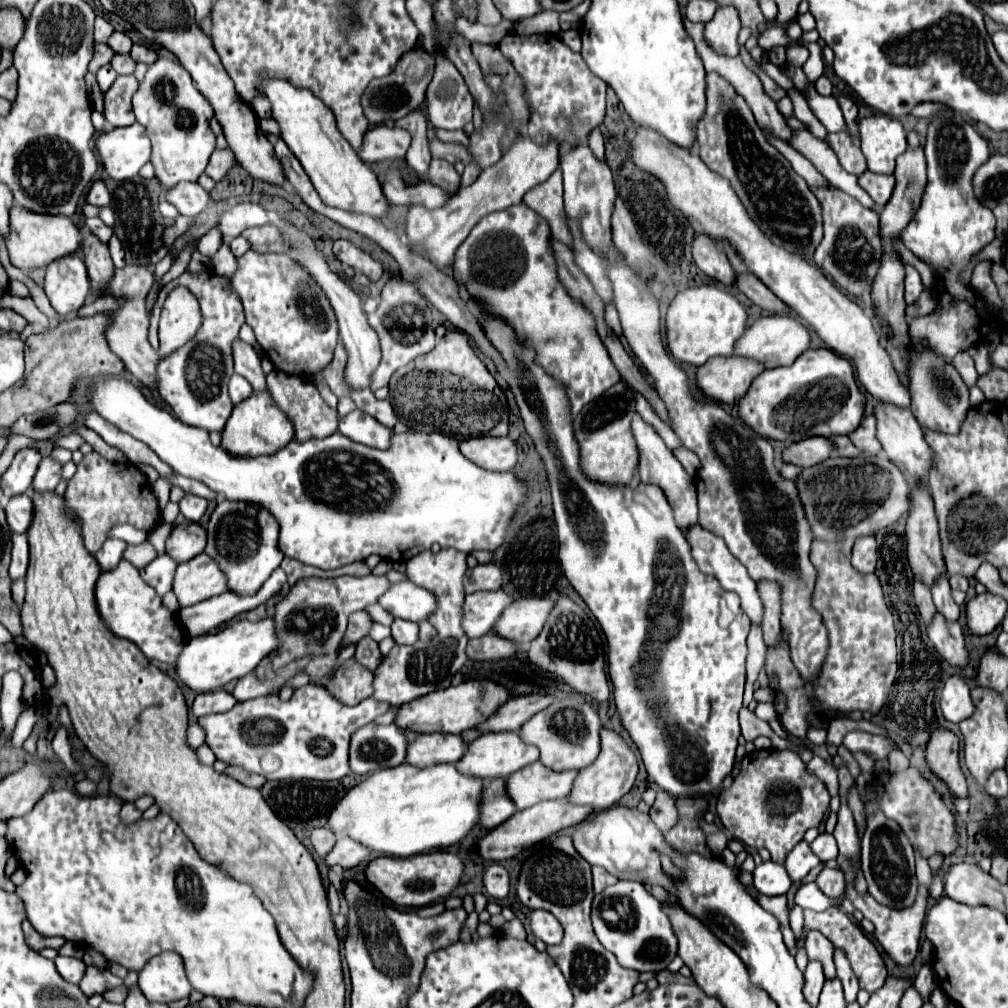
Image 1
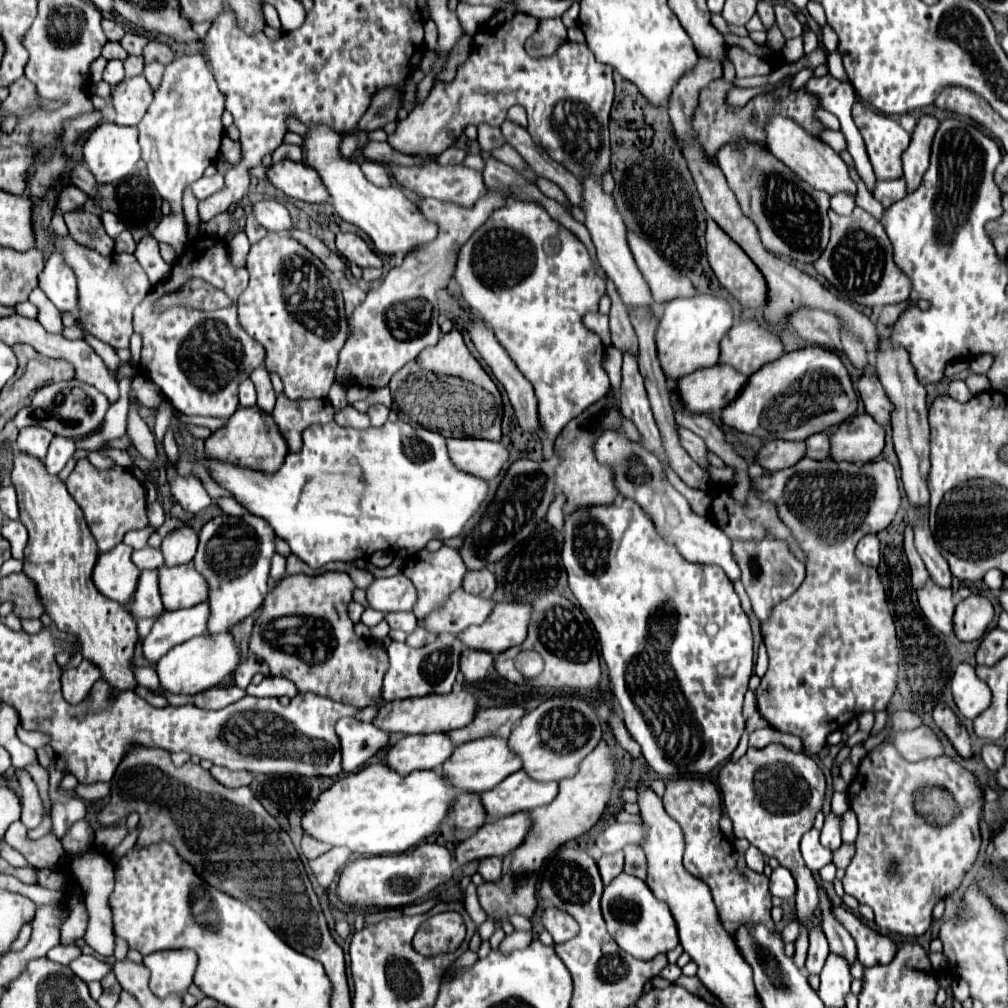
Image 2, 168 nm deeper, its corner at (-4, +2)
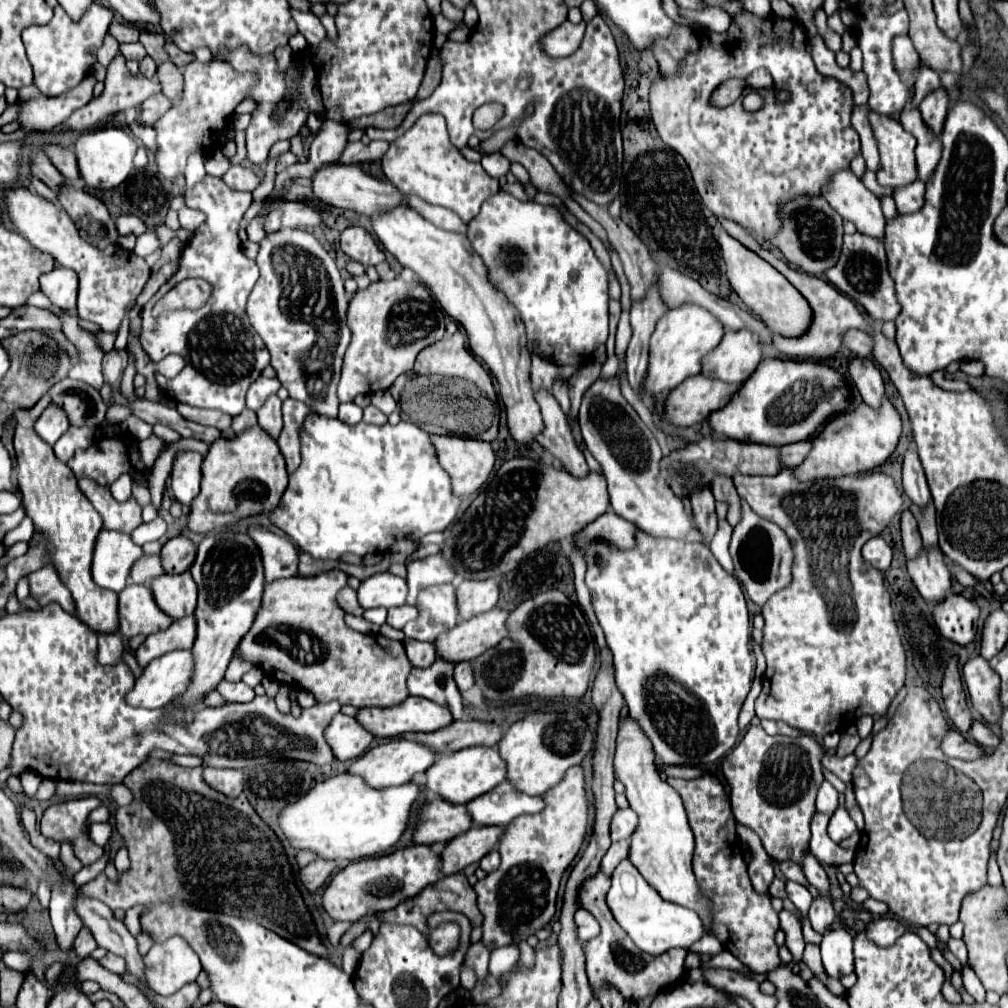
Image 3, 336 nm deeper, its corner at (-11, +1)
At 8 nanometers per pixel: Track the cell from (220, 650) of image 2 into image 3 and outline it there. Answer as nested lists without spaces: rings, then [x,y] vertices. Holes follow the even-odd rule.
[[[171,651],[151,661],[143,673],[135,679],[135,687],[127,693],[131,707],[159,709],[171,703],[177,695],[187,689],[193,675],[191,651]]]

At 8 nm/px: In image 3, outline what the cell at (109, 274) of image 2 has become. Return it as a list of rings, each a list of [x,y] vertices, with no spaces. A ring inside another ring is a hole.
[[[7,187],[3,193],[3,209],[9,215],[15,229],[27,237],[27,241],[43,253],[57,259],[59,265],[77,271],[79,275],[79,297],[77,311],[81,319],[99,323],[103,331],[117,331],[125,317],[125,309],[137,299],[141,289],[149,279],[149,265],[137,257],[133,251],[121,245],[109,245],[107,249],[97,249],[89,245],[77,231],[71,217],[59,207],[59,201],[47,201],[25,187]]]

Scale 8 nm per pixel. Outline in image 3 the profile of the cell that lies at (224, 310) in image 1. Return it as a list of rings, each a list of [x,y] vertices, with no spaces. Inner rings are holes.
[[[205,175],[197,185],[185,189],[185,205],[201,209],[207,219],[195,229],[193,237],[181,251],[175,275],[143,307],[141,345],[155,363],[169,353],[177,353],[185,359],[185,367],[175,379],[159,383],[167,397],[191,407],[219,409],[235,417],[245,409],[247,387],[261,375],[263,367],[269,365],[269,351],[259,333],[253,331],[245,313],[247,297],[259,279],[259,269],[255,261],[243,255],[237,235],[241,219],[251,205],[251,193],[227,187],[221,177]],[[193,277],[211,285],[209,301],[199,309],[165,311],[155,319],[151,315],[155,303],[177,283]]]

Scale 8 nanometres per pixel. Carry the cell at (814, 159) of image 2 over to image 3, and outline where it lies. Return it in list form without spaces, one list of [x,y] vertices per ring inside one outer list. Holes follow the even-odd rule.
[[[849,169],[833,175],[823,189],[823,197],[843,219],[849,219],[861,235],[883,239],[887,221],[881,211],[881,201]]]

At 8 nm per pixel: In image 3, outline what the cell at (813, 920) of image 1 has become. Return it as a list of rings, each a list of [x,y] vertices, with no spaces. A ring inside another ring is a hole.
[[[877,917],[871,925],[867,925],[867,937],[875,941],[879,947],[889,947],[907,931],[907,927],[895,917]]]

